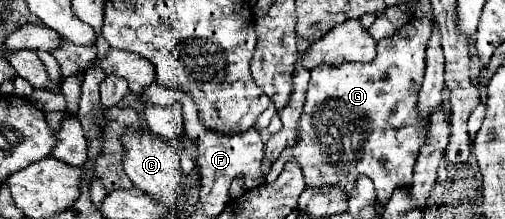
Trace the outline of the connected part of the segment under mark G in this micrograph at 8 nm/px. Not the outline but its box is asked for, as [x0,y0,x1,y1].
[265,17,433,203]

